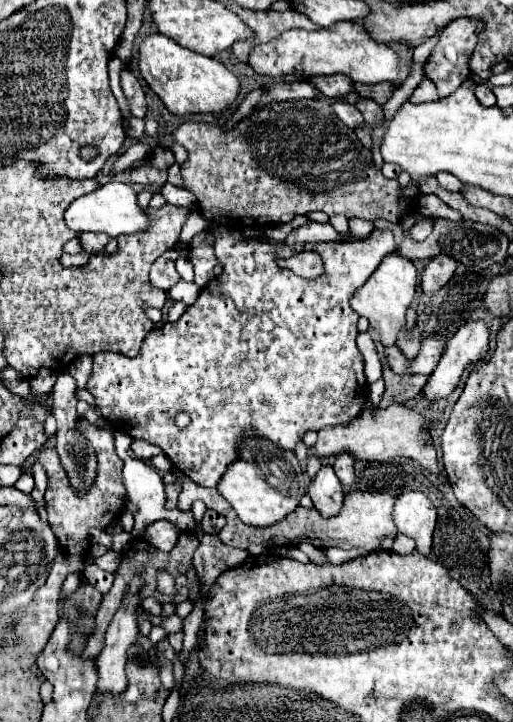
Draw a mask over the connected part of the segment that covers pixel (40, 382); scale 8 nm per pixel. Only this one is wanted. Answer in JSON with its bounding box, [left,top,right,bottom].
[31,369,57,393]

